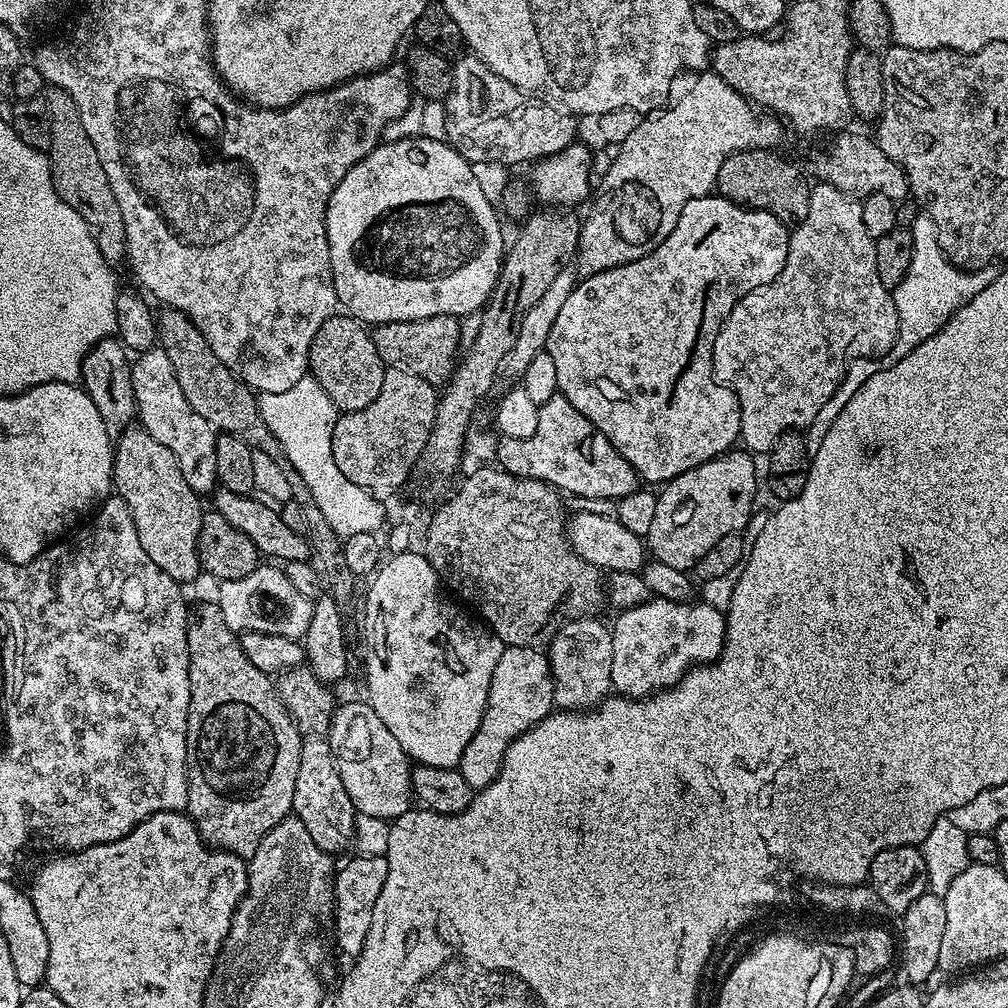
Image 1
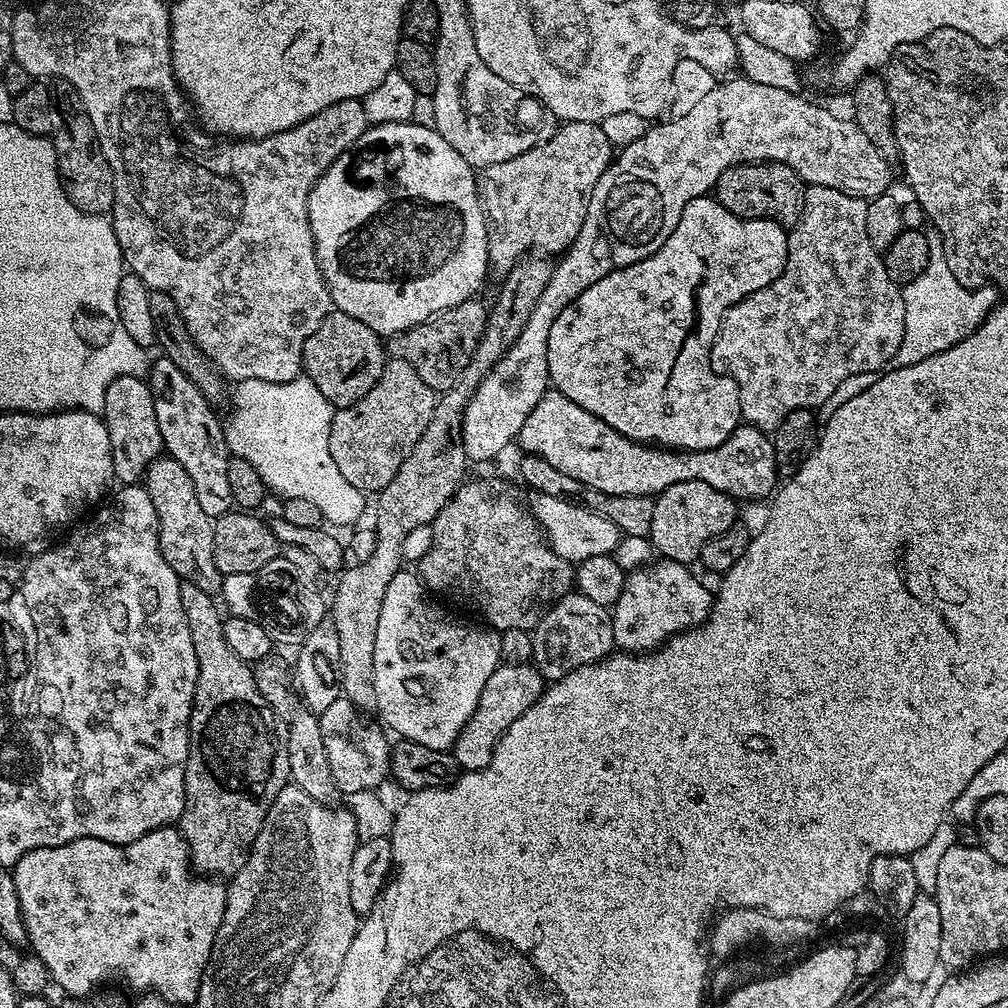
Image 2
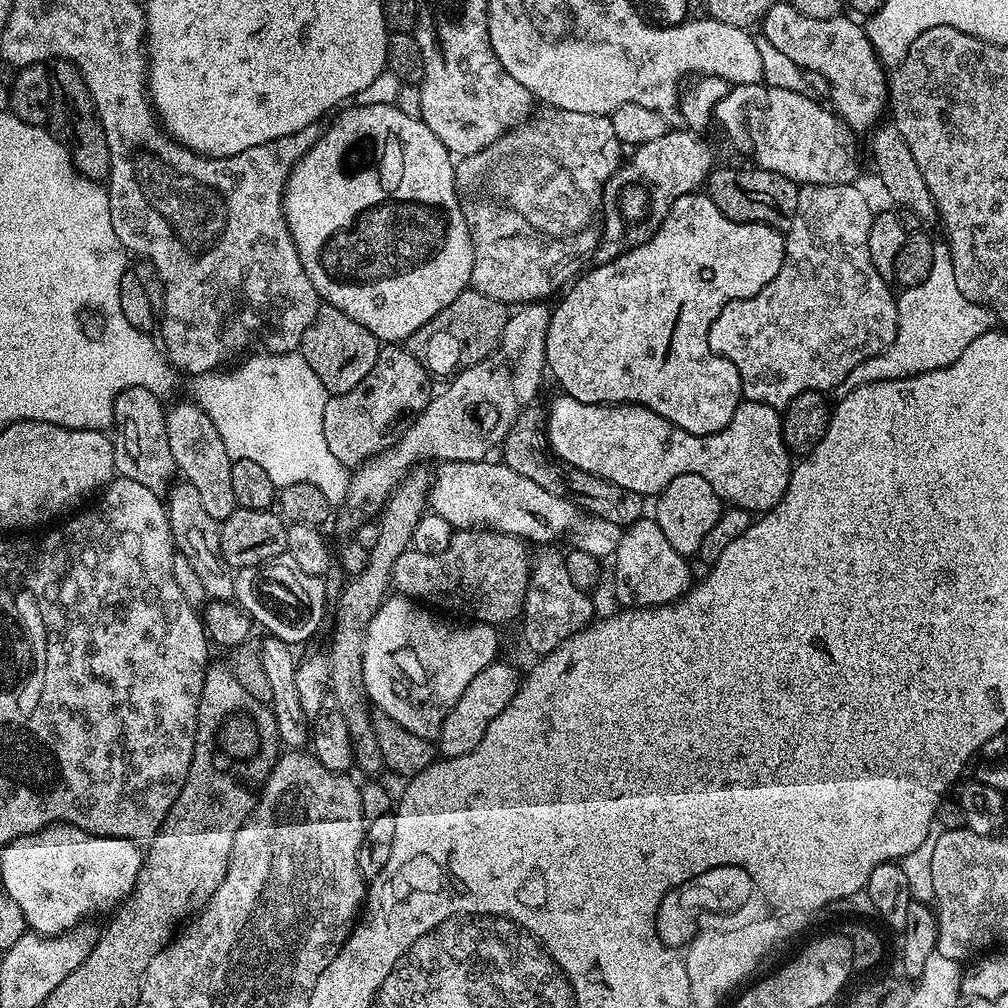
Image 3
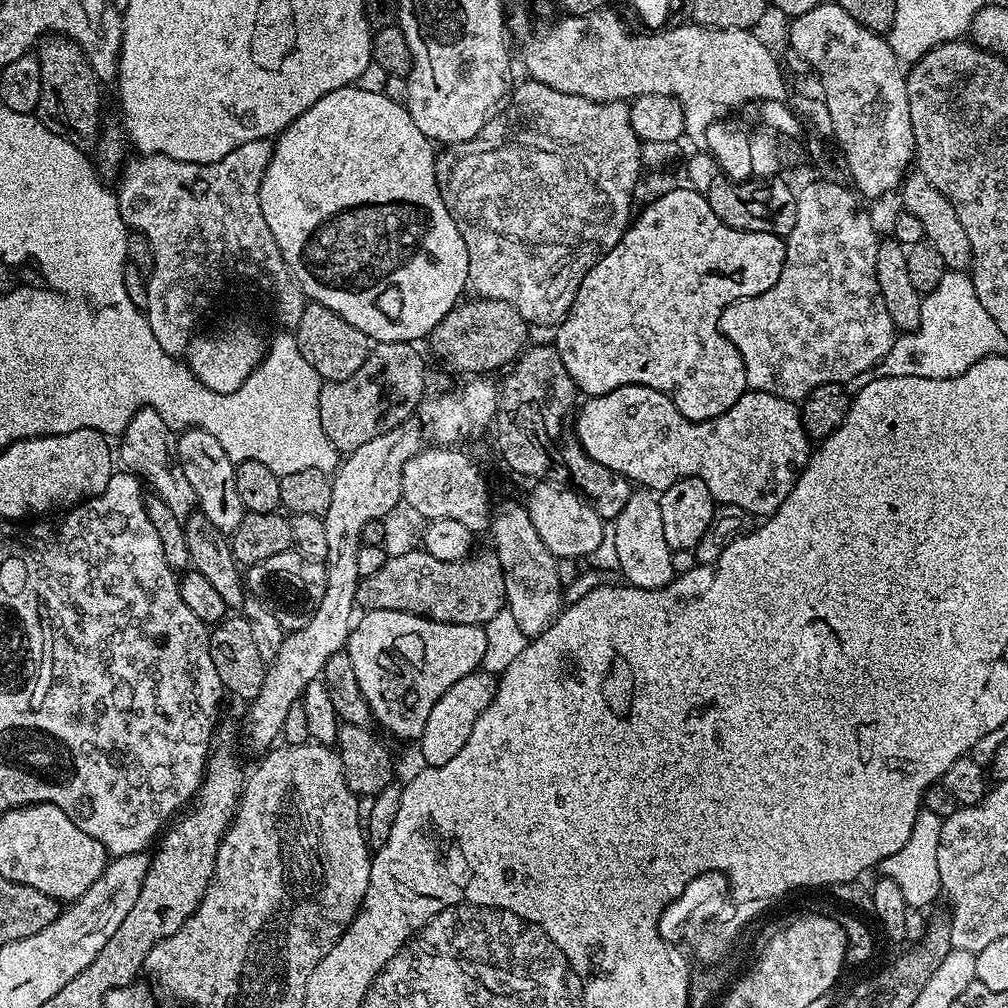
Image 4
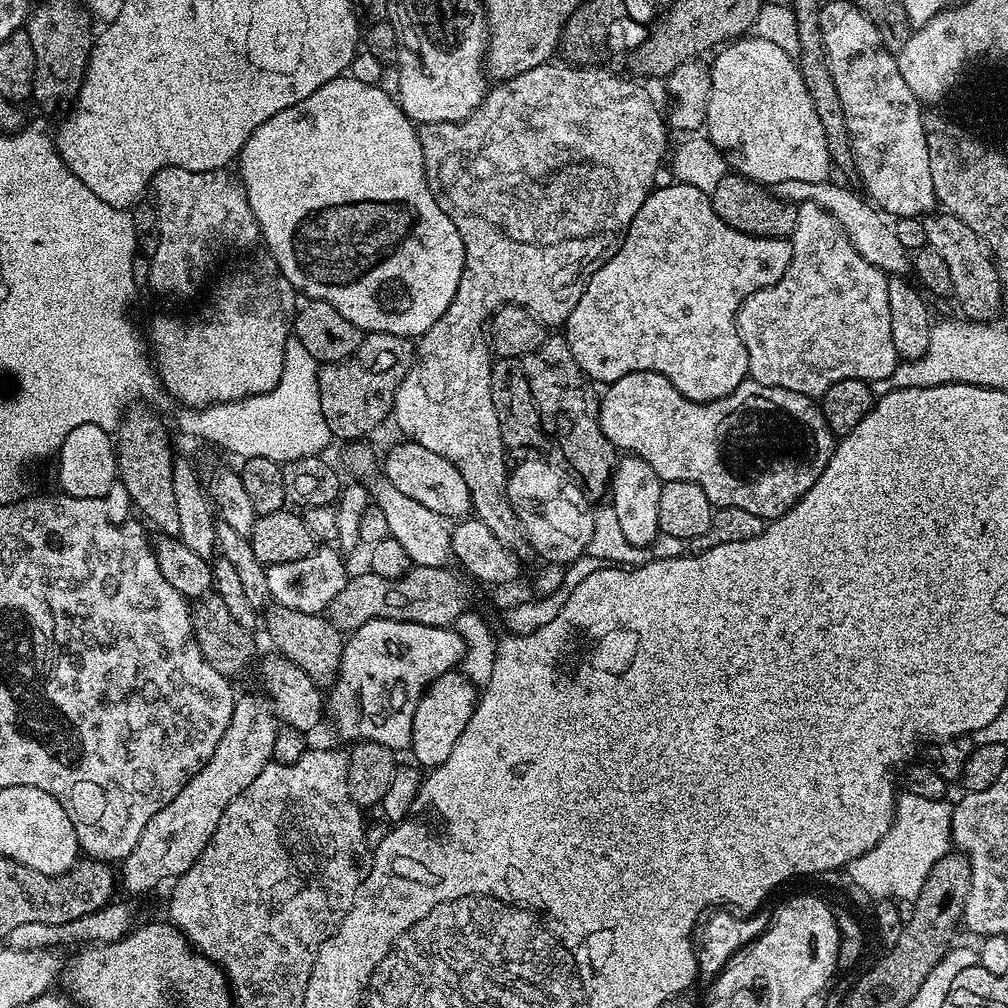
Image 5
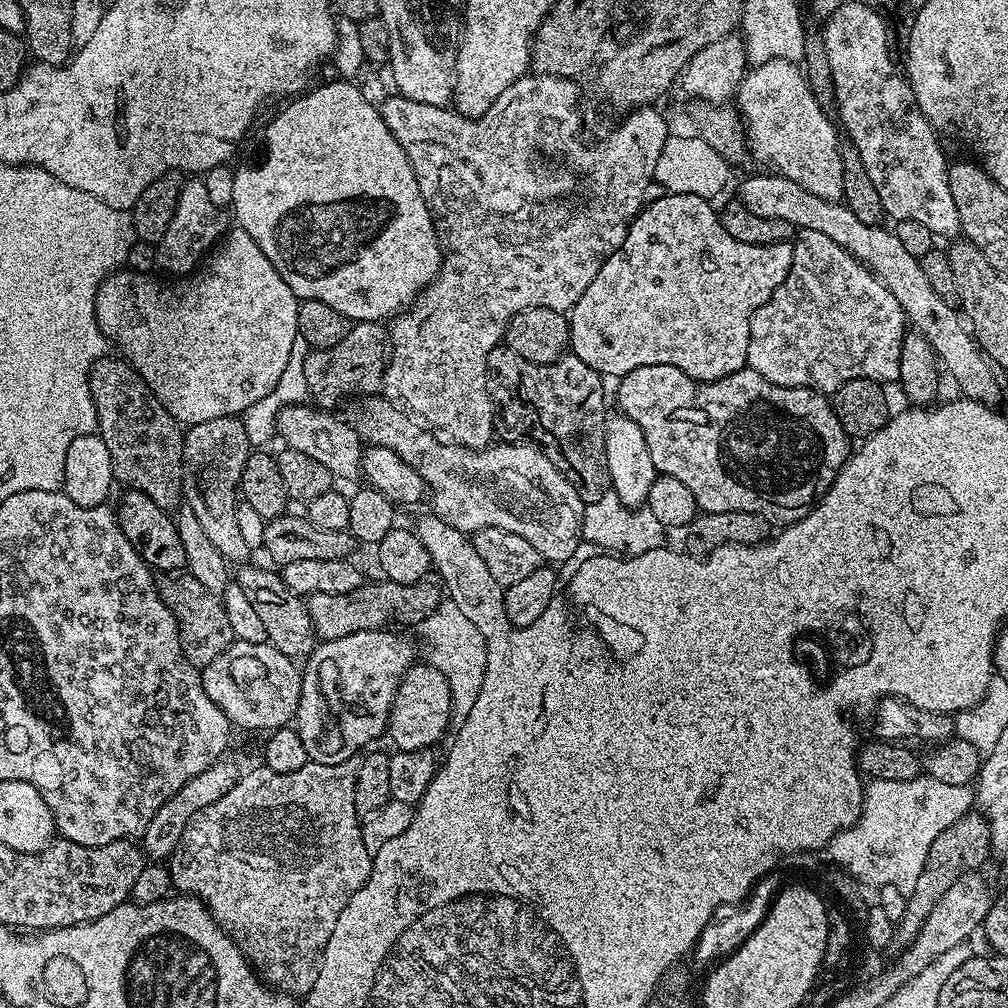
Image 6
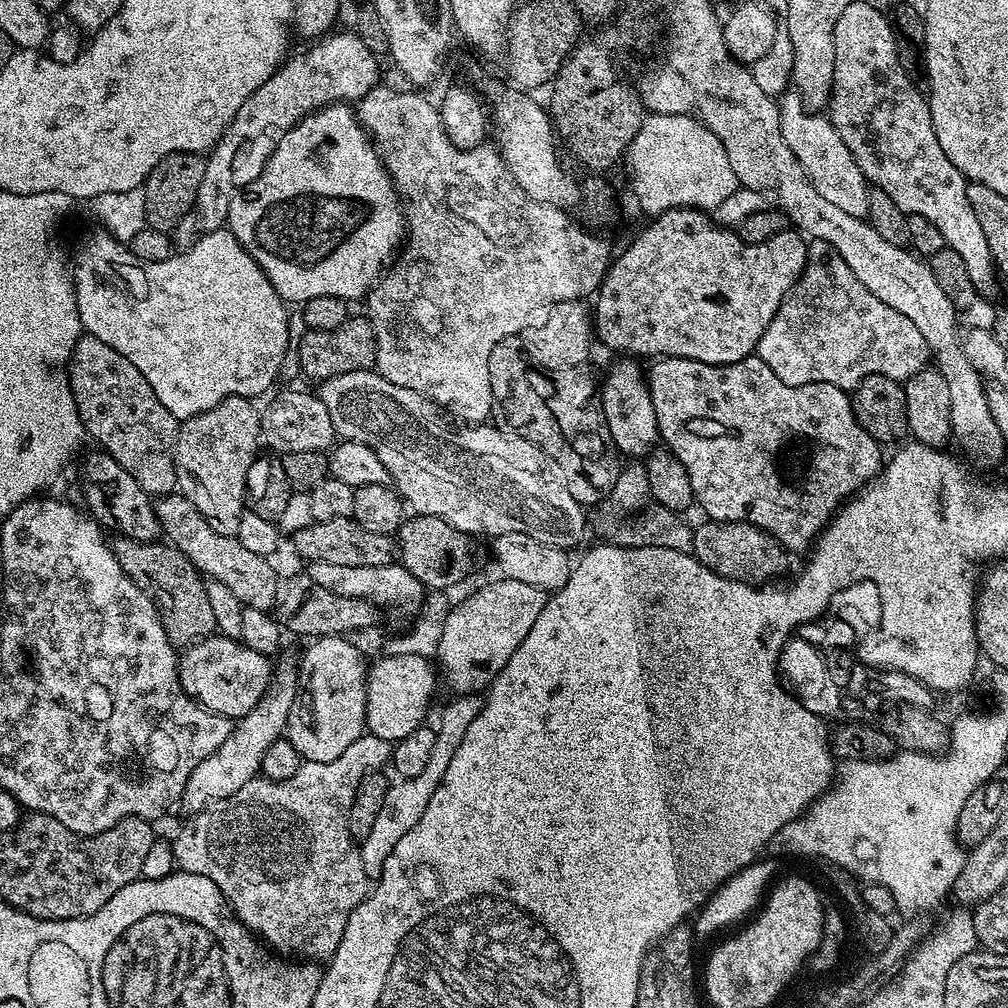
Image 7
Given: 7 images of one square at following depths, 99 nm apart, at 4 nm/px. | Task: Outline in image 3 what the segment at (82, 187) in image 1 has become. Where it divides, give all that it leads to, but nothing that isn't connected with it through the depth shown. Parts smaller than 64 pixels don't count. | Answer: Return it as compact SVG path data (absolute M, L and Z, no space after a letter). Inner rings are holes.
M54 60L50 64L52 78L52 98L55 104L54 132L63 140L69 154L72 156L72 164L88 180L104 182L111 172L110 150L106 146L106 134L102 130L102 122L96 119L92 107L90 90L82 78L82 74L76 69L76 65L69 60Z

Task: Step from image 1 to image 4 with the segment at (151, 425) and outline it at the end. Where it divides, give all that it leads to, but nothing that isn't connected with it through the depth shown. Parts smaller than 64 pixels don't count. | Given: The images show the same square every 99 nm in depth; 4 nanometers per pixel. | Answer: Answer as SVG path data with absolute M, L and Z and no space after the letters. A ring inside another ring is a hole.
M186 428L176 437L176 449L182 471L186 473L190 486L194 486L198 511L225 534L236 532L246 513L242 498L238 498L238 486L234 486L236 464L226 450L222 450L222 442L201 428Z

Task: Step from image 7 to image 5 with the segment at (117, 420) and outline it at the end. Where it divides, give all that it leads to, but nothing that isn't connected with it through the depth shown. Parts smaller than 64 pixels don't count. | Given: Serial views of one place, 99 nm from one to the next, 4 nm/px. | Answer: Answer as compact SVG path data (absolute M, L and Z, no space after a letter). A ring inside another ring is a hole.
M129 411L121 419L114 432L119 483L127 490L135 511L149 525L152 523L157 528L155 530L157 533L176 534L178 533L178 506L174 499L172 481L174 453L168 445L168 432L158 417L151 416L148 412L131 412Z

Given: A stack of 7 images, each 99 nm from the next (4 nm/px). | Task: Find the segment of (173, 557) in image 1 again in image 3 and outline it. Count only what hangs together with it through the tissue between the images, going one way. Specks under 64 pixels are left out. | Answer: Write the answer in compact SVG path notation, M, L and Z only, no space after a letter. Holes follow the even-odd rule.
M187 482L178 484L166 496L168 521L172 527L175 551L186 557L190 566L194 566L198 578L202 578L202 586L206 586L211 599L232 600L236 594L236 581L220 556L220 524L214 518L210 518L210 514L206 514L205 508L202 507L202 498L192 484Z

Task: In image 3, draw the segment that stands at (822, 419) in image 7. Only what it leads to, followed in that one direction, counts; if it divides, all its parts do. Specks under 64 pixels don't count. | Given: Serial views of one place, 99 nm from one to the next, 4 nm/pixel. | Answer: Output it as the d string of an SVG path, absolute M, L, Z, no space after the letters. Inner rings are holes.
M557 395L558 398L546 412L548 442L553 452L578 470L586 470L586 474L594 474L619 488L634 490L645 498L655 497L663 492L674 478L682 474L698 474L714 486L721 501L733 508L745 508L753 514L770 511L783 498L788 489L794 467L793 453L788 451L784 441L784 425L777 409L769 404L744 400L734 410L734 418L722 430L705 436L695 436L678 426L674 426L666 418L662 418L641 404L587 404L578 402L573 396Z

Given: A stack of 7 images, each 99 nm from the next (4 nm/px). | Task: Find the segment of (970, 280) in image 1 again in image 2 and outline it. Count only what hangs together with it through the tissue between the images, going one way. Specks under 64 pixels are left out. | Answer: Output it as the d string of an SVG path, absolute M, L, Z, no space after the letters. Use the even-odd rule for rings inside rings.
M933 258L928 261L926 270L914 278L914 282L903 285L904 305L906 306L906 326L902 334L902 346L898 346L898 354L894 361L895 367L905 368L914 362L922 362L942 350L950 350L962 338L966 338L979 324L990 314L990 309L997 303L997 289L992 286L985 287L983 290L973 290L963 288L950 274L950 266L942 258Z

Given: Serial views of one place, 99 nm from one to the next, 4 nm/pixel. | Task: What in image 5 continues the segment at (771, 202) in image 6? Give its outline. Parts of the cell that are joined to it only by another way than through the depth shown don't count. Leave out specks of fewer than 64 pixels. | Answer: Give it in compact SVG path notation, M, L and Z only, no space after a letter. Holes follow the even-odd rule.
M783 180L774 185L774 191L778 198L788 200L791 204L799 206L809 203L826 210L832 215L836 225L846 234L854 250L858 250L858 254L862 254L862 258L866 258L870 266L880 269L885 274L891 274L893 277L903 277L905 275L903 272L907 273L910 268L910 253L902 246L902 242L898 242L898 234L894 234L889 217L869 203L863 195L860 197L848 188L832 183L815 184L814 182Z

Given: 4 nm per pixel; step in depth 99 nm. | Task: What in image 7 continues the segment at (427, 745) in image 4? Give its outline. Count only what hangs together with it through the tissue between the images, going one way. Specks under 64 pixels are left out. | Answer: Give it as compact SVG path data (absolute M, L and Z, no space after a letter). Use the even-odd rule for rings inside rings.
M387 654L381 660L371 661L368 668L368 685L366 686L366 728L369 733L383 740L398 741L418 730L425 723L428 707L432 704L432 695L436 692L436 672L431 668L429 657L418 654Z

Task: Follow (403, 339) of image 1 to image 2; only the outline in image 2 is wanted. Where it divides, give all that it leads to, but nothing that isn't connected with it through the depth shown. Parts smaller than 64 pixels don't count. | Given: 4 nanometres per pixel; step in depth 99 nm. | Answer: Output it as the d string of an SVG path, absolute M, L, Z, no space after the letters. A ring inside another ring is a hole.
M480 298L447 308L445 312L440 312L429 320L423 320L413 328L387 337L387 355L393 360L405 360L407 364L414 366L422 382L429 384L433 390L447 390L452 387L458 370L464 367L468 357L478 346L488 321L488 313L489 309Z

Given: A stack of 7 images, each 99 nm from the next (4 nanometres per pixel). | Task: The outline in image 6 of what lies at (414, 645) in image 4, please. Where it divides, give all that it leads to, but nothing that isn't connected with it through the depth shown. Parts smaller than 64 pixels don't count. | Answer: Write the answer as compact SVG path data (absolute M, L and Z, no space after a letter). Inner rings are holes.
M381 630L346 634L346 638L326 640L313 647L306 660L308 665L302 668L300 701L294 721L296 733L302 738L302 746L306 746L311 763L341 764L363 753L371 740L385 735L400 680L418 660L417 645L415 648L406 637L396 637L394 633L392 630Z

